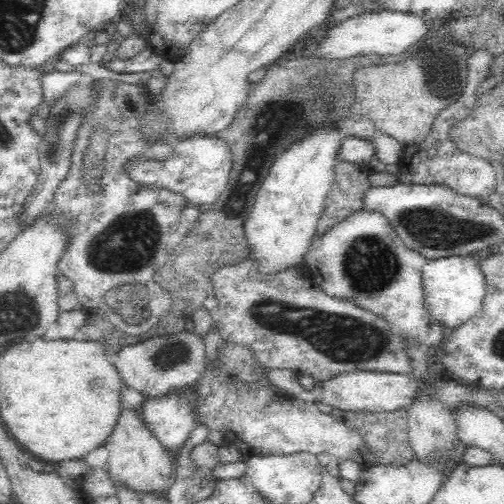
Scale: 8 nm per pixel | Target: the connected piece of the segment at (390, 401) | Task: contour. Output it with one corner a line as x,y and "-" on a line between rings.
354,369
350,372
340,372
330,380
316,381
312,388
304,388
298,380
297,373
291,370
270,370
272,381
286,393
290,393
297,399
309,403
322,402
326,406
341,411
368,411
371,413
390,412
406,407
410,404
410,398
414,396
414,379
410,375
396,374
394,372
378,372
375,370

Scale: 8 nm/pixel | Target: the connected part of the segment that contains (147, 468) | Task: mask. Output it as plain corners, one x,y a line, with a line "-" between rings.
120,405
114,432
111,432
105,444
110,452
107,468
115,482
124,480
130,488
166,489
167,492
173,479
170,454
145,423
140,409

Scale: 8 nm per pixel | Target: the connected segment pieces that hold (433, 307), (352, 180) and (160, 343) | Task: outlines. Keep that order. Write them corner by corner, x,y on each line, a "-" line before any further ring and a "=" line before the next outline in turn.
447,256
429,259
422,267
420,284
422,287
423,308
431,322
445,331
455,329
478,313
486,294
484,275
480,270
476,256
=
336,158
333,178
317,224
318,239
338,224
338,221
364,208
366,192
373,188
370,184
372,173
369,162
348,162
342,158
=
196,330
142,338
142,342
139,340
134,346
123,346
117,354
115,367
123,380
124,388
141,400
157,399
168,395
170,391
186,389
204,370
207,356
202,336

